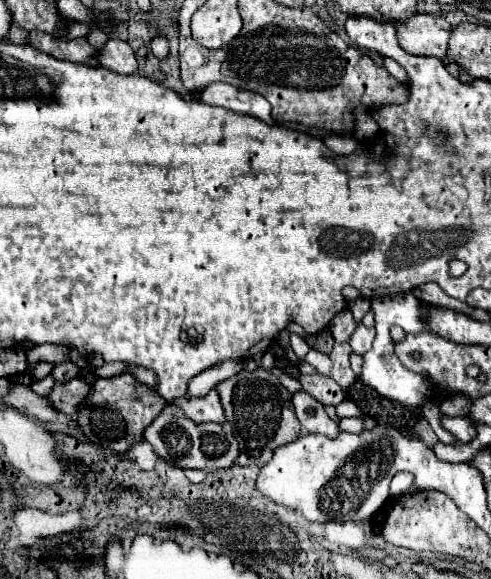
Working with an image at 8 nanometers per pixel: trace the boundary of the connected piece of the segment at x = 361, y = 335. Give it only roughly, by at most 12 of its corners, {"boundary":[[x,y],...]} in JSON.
{"boundary":[[356,327],[350,347],[356,355],[364,355],[374,339],[374,329]]}

